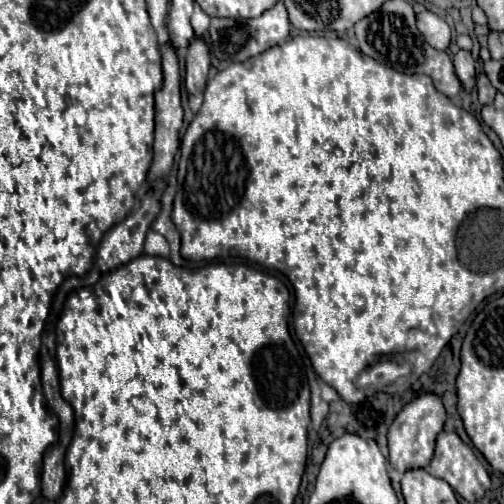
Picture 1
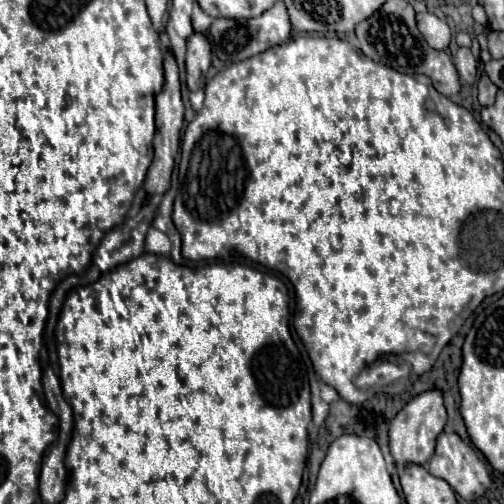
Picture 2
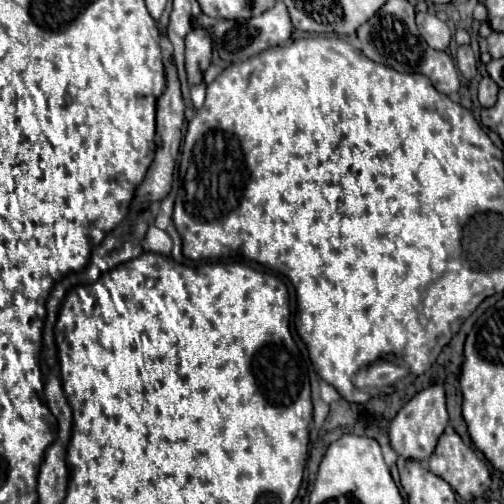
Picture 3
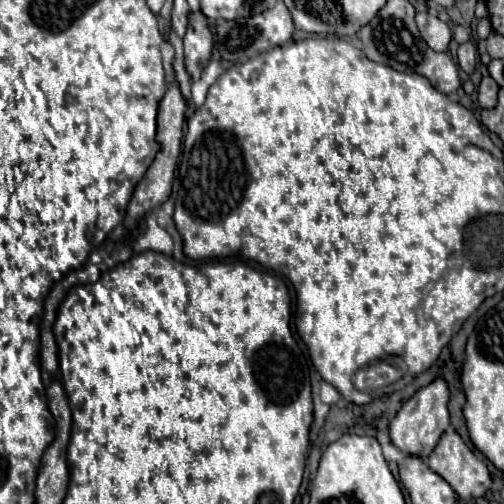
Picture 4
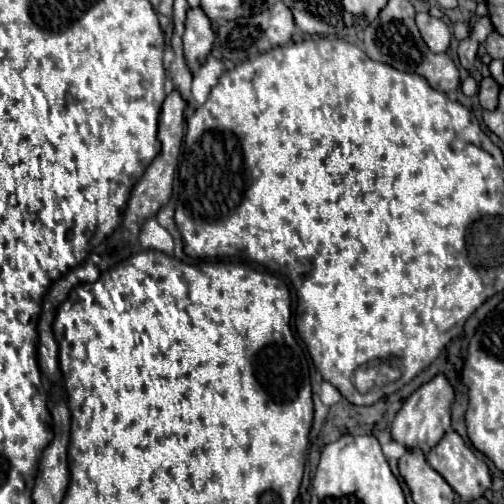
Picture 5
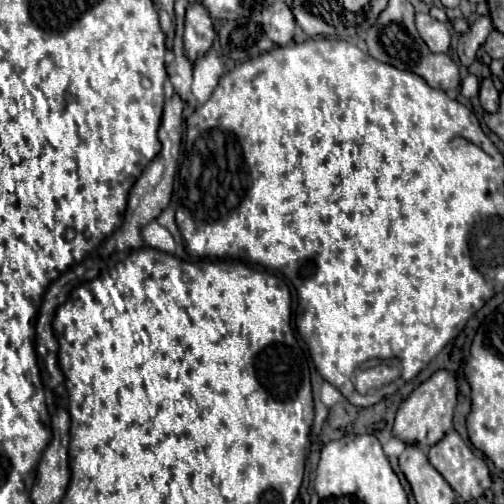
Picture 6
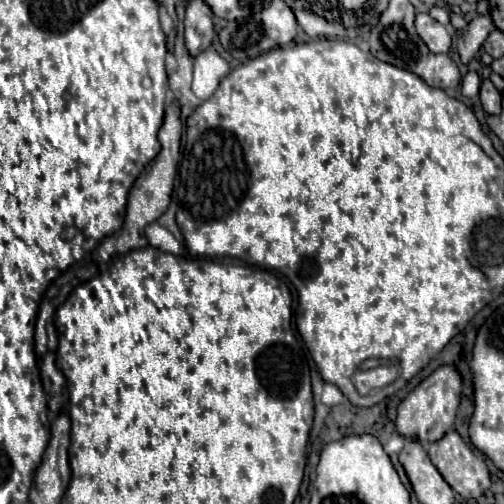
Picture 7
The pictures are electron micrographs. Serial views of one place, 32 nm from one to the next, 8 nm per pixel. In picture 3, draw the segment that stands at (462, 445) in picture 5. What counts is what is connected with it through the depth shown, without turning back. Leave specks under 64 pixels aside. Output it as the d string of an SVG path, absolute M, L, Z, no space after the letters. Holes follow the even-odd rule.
M446 430L440 436L438 446L428 460L428 470L434 472L436 476L444 478L454 488L454 492L464 500L474 500L474 498L484 496L484 492L490 488L490 482L492 482L488 466L476 456L476 452L470 446L466 446L462 442L462 438L454 430Z

